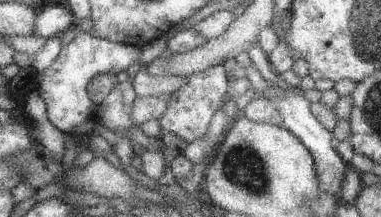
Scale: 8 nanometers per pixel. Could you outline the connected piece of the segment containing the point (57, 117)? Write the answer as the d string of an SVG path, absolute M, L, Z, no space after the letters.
M80 32L75 35L69 43L61 45L61 50L57 53L57 57L45 68L39 68L33 72L33 88L39 98L45 104L45 117L47 121L55 127L59 132L68 135L76 135L72 133L73 127L76 126L76 132L80 130L81 123L91 121L90 113L94 110L93 101L89 100L86 93L87 81L91 77L95 77L100 72L118 73L120 71L130 71L134 69L133 61L139 56L139 49L127 43L115 43L108 40L100 40L96 36L88 33Z

